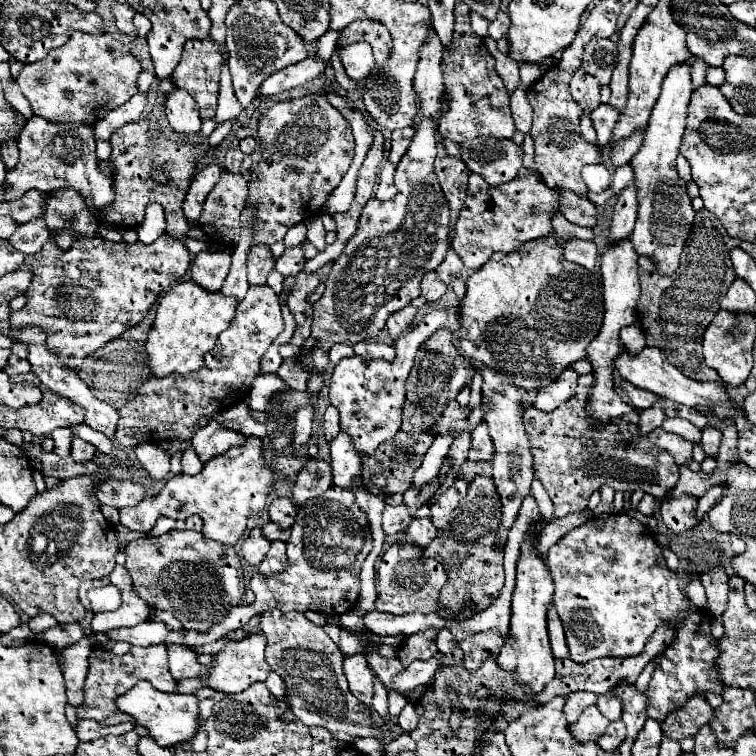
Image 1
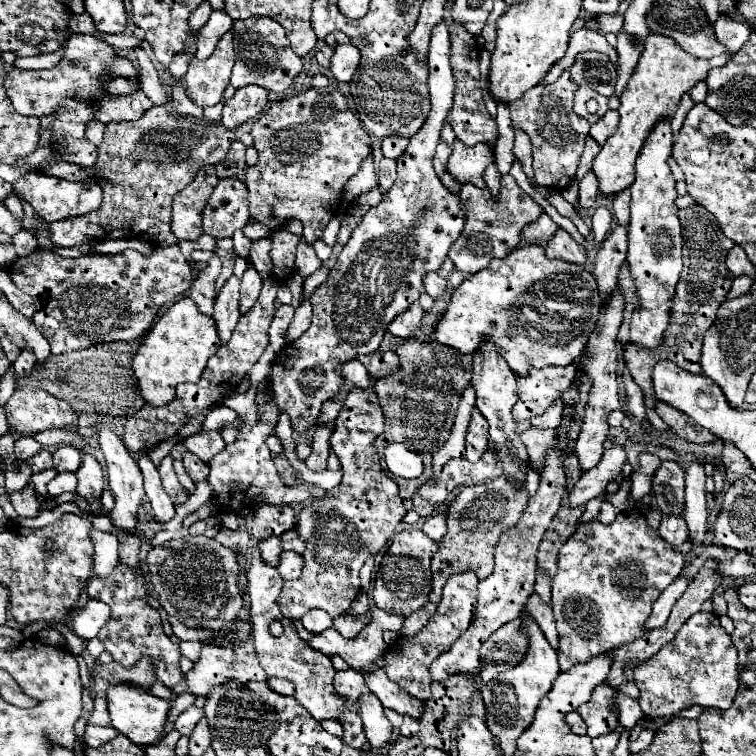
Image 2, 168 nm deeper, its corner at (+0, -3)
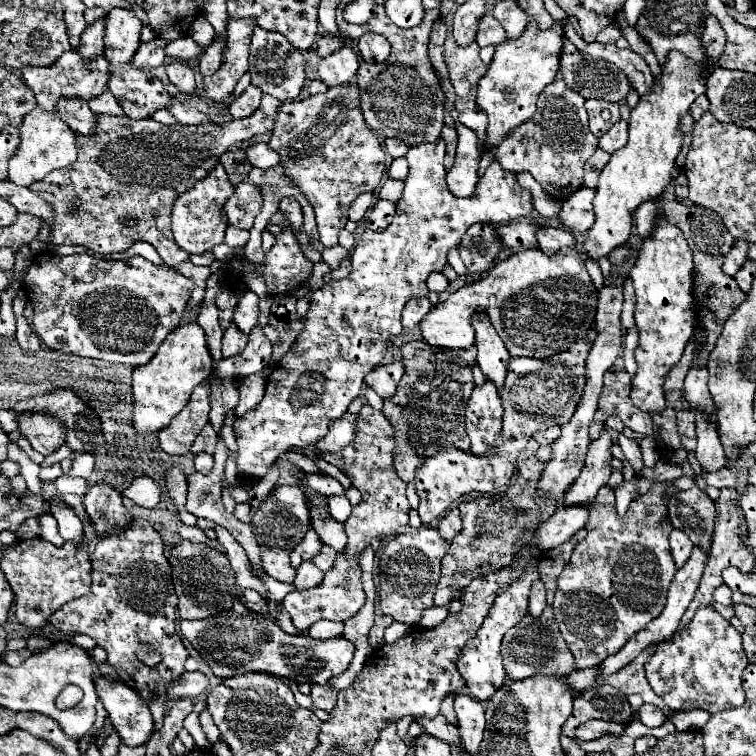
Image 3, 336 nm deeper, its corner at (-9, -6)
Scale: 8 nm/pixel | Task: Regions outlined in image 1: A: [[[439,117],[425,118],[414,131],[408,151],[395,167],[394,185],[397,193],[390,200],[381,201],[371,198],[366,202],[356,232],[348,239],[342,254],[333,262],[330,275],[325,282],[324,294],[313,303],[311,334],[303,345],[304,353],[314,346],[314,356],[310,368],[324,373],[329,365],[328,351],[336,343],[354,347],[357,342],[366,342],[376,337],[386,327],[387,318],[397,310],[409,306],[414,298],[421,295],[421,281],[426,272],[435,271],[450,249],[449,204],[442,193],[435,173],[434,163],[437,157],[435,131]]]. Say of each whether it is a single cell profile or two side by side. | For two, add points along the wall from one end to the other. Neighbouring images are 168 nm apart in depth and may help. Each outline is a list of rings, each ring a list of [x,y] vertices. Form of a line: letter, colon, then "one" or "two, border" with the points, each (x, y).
A: one

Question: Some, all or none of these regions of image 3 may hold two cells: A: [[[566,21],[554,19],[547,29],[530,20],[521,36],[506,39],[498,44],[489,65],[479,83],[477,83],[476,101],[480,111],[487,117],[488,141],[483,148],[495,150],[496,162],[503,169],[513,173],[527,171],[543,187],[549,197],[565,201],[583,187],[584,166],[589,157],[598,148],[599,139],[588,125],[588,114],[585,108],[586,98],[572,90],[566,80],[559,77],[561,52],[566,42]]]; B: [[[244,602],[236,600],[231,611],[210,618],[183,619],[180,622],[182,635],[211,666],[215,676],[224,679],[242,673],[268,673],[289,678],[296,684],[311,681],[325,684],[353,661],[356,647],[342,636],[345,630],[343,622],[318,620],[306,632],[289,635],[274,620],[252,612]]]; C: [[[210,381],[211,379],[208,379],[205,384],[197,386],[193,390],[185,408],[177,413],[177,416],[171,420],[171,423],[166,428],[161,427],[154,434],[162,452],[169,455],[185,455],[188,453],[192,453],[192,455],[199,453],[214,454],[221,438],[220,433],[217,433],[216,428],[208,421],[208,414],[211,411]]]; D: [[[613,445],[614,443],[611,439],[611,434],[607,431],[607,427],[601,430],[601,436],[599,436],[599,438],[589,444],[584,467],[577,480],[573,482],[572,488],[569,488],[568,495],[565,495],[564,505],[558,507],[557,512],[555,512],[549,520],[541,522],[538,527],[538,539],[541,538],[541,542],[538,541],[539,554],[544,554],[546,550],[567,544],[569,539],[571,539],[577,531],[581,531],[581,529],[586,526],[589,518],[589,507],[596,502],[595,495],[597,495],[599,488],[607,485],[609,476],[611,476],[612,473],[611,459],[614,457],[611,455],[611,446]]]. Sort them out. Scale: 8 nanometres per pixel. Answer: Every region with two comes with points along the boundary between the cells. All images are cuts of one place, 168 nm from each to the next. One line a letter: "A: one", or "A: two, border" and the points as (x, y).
A: two, border (559, 77), (550, 83), (539, 95), (532, 115), (518, 123), (495, 149)
B: two, border (305, 632), (316, 638), (341, 636)
C: two, border (208, 421), (200, 429), (192, 442), (189, 448), (190, 452)
D: two, border (589, 505), (576, 505), (564, 506)

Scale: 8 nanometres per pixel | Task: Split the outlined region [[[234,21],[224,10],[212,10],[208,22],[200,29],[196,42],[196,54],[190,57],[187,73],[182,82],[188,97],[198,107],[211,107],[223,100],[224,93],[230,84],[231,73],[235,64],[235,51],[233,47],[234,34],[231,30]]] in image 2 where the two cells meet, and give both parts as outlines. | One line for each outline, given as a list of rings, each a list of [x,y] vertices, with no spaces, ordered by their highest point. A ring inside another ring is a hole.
[[[212,10],[208,22],[200,29],[196,42],[196,58],[204,61],[214,53],[217,42],[231,30],[234,21],[224,10]]]
[[[228,30],[211,57],[199,61],[196,56],[191,56],[187,73],[182,82],[188,97],[198,107],[211,107],[223,100],[224,93],[230,84],[231,73],[235,64],[235,51],[233,47],[234,34]]]

